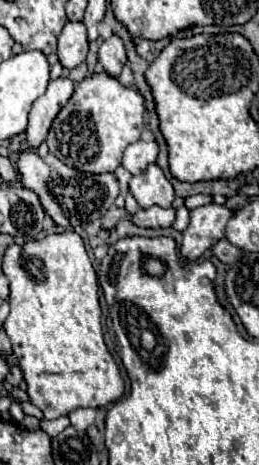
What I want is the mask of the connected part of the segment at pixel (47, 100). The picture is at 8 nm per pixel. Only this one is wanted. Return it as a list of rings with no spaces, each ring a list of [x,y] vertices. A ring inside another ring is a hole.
[[[59,77],[49,81],[47,91],[33,103],[31,113],[29,113],[29,125],[27,125],[27,141],[29,147],[37,149],[41,141],[45,141],[47,131],[61,111],[69,97],[75,91],[75,83],[69,77]]]

